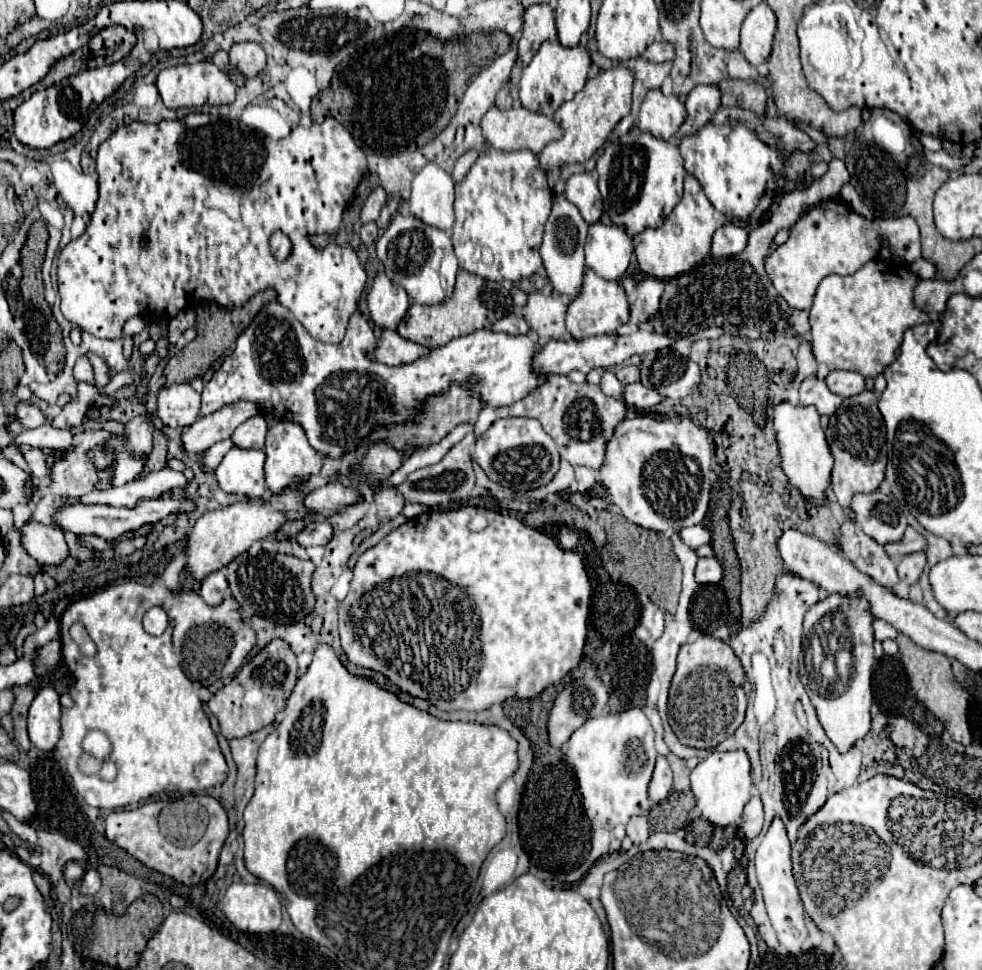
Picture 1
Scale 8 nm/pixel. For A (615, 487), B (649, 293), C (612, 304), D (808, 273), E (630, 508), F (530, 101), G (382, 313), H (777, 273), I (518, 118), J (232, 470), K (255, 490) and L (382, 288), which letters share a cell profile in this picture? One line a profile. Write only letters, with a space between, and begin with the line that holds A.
A E
B
C
D H
F
G L
I
J K

